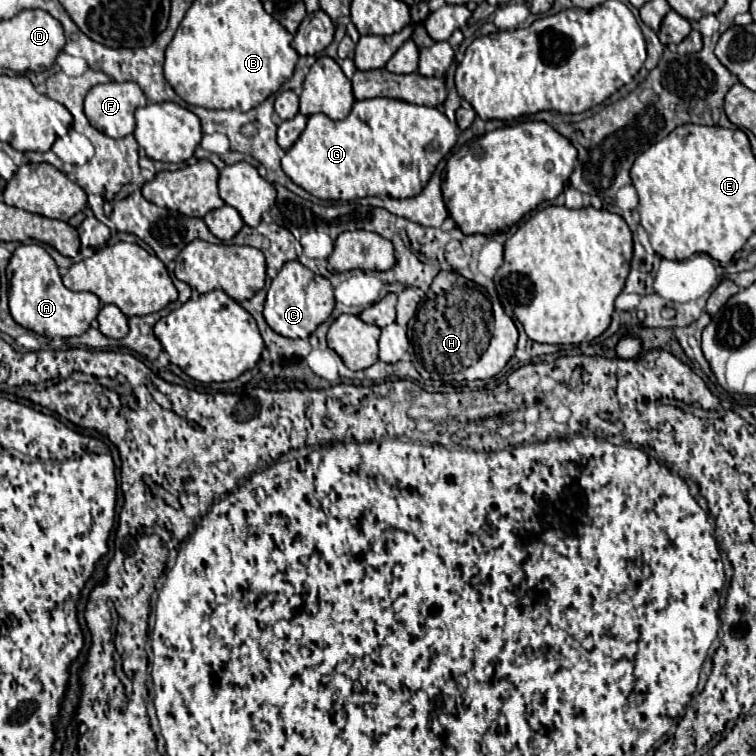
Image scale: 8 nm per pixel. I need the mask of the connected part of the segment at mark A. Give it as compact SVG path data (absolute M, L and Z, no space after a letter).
M19 245L11 257L13 277L9 281L9 309L13 319L45 337L73 337L83 335L97 317L101 301L93 293L77 293L63 285L57 263L41 245Z

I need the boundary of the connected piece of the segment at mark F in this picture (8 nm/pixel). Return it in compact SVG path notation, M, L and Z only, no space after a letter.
M109 81L105 85L95 85L85 97L85 115L89 123L113 137L125 137L135 129L135 109L147 103L141 87L137 83Z

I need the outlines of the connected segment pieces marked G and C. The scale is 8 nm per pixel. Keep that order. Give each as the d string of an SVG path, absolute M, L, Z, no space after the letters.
M377 97L357 101L349 113L349 117L341 121L333 121L323 113L315 113L307 119L305 131L293 143L293 147L283 157L283 171L285 175L309 191L319 199L341 199L351 201L357 197L393 197L393 199L407 199L417 195L429 181L431 173L435 171L437 163L453 149L457 143L457 129L435 107L423 107L405 103L399 99Z
M293 261L293 263L285 263L279 275L271 281L263 315L275 333L291 339L297 337L307 339L321 323L327 321L333 307L335 307L335 299L333 299L331 283L325 277L309 271L305 265Z

